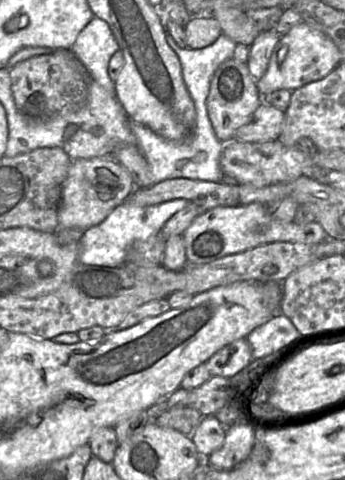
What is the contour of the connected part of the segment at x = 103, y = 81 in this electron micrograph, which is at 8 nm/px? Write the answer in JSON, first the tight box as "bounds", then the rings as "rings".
{"bounds":[71,17,119,93],"rings":[[[94,17],[79,33],[71,51],[81,61],[91,77],[104,89],[113,93],[114,81],[108,75],[111,57],[119,45],[107,22]]]}

